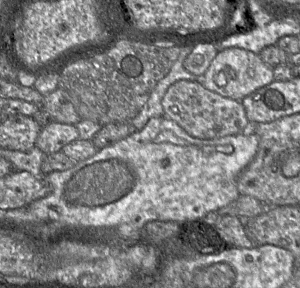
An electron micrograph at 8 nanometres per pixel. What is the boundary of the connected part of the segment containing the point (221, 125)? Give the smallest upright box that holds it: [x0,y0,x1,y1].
[162,80,251,138]

